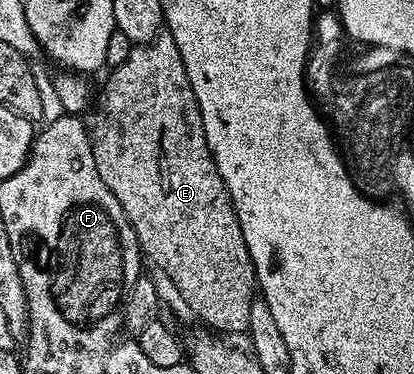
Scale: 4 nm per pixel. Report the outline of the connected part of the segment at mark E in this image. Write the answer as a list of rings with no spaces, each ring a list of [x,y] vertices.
[[[162,30],[150,43],[137,44],[132,47],[129,57],[108,73],[110,74],[108,81],[104,84],[104,93],[101,96],[99,93],[98,96],[100,117],[97,118],[96,125],[93,123],[90,128],[94,166],[98,166],[98,174],[102,174],[102,182],[106,182],[106,186],[110,186],[110,194],[114,194],[114,198],[118,198],[118,206],[122,206],[122,210],[138,238],[141,253],[166,270],[171,281],[178,286],[178,294],[182,294],[182,298],[186,298],[186,306],[190,306],[193,317],[201,325],[220,334],[228,334],[224,332],[247,333],[250,322],[250,306],[258,292],[256,267],[250,258],[250,250],[246,250],[246,238],[242,238],[242,226],[238,222],[238,214],[234,210],[230,194],[222,182],[222,174],[218,174],[218,166],[208,148],[202,114],[198,110],[198,102],[194,98],[190,78],[186,78],[186,66],[182,62],[182,54],[178,54],[178,46],[172,41],[170,33],[167,30]]]

